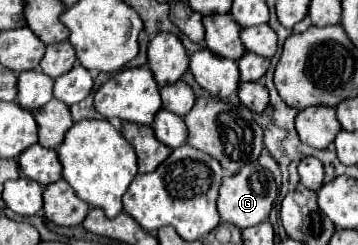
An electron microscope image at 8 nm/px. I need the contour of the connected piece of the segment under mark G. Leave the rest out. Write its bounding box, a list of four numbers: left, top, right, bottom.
[217,163,277,229]

